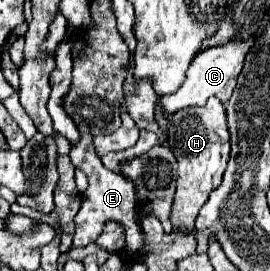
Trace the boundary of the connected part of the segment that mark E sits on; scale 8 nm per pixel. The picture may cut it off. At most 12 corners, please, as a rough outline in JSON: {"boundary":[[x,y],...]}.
{"boundary":[[91,133],[69,157],[89,179],[74,219],[73,247],[103,233],[105,221],[127,231],[127,249],[143,247],[131,181],[97,157]]}

